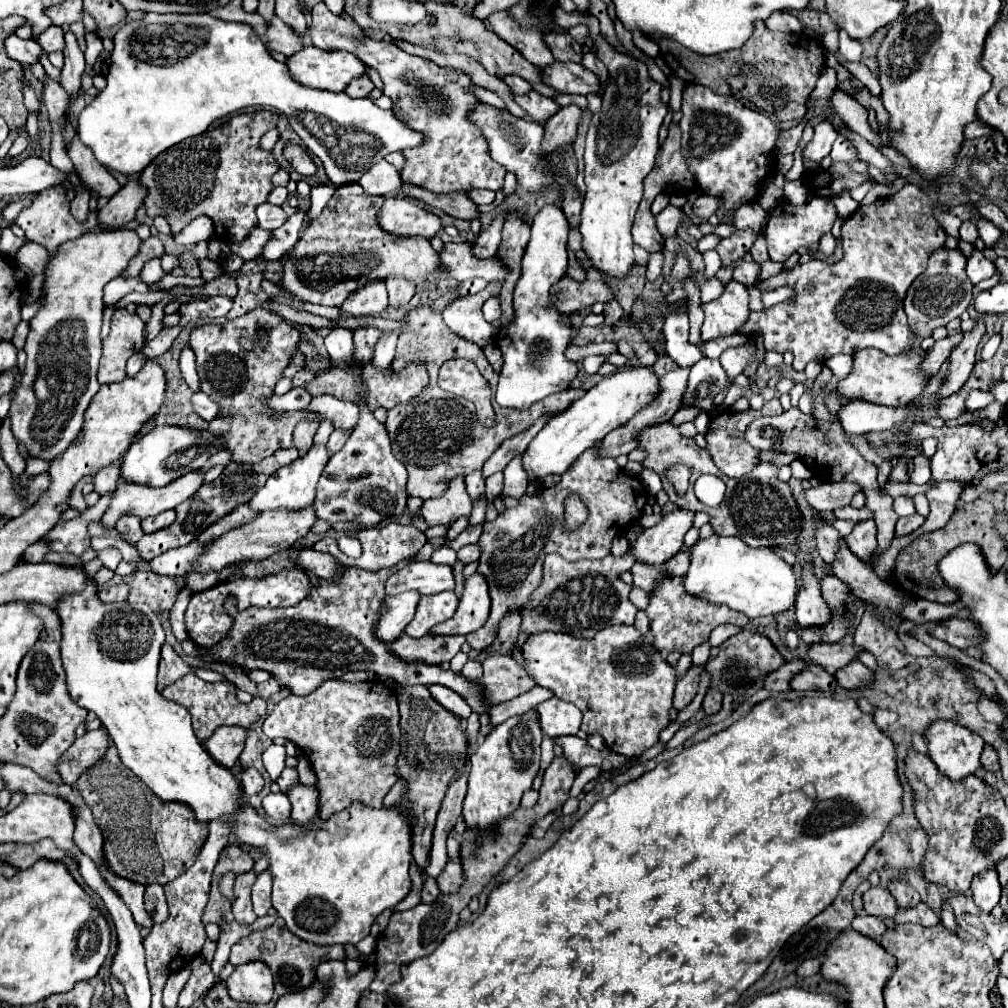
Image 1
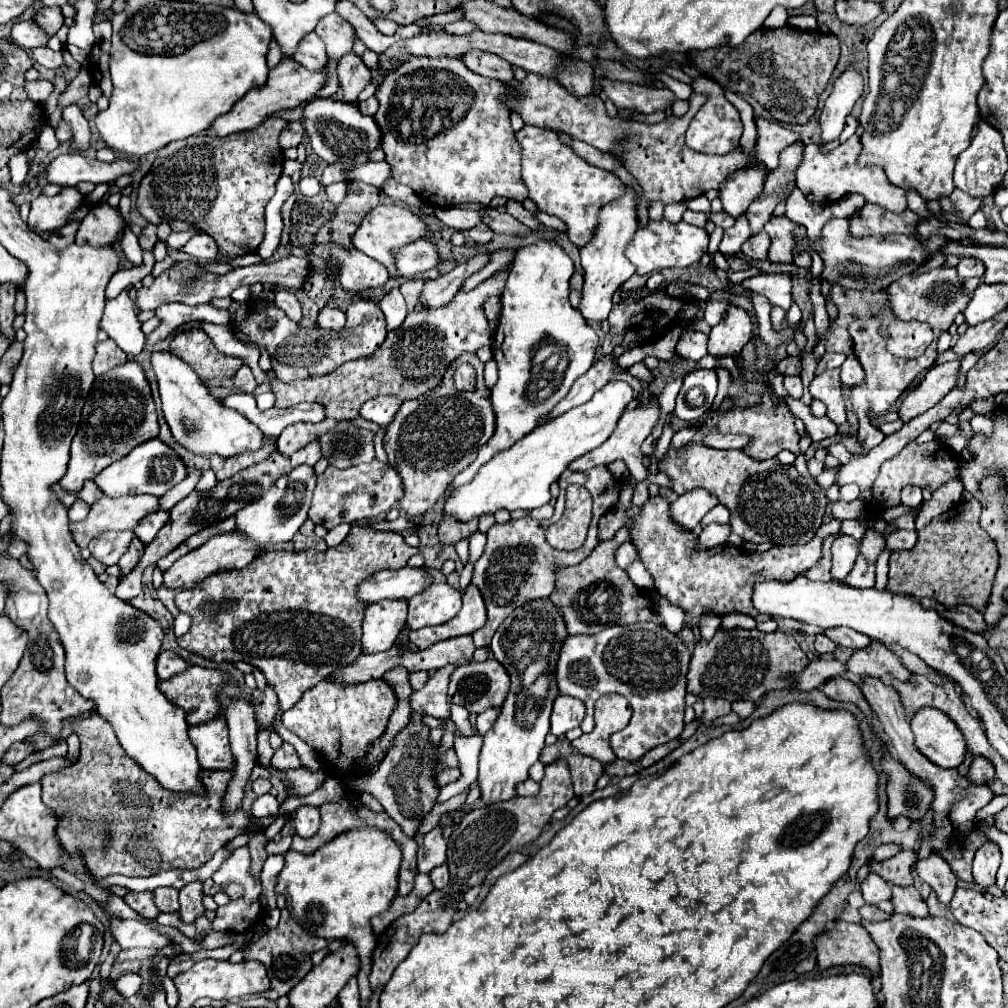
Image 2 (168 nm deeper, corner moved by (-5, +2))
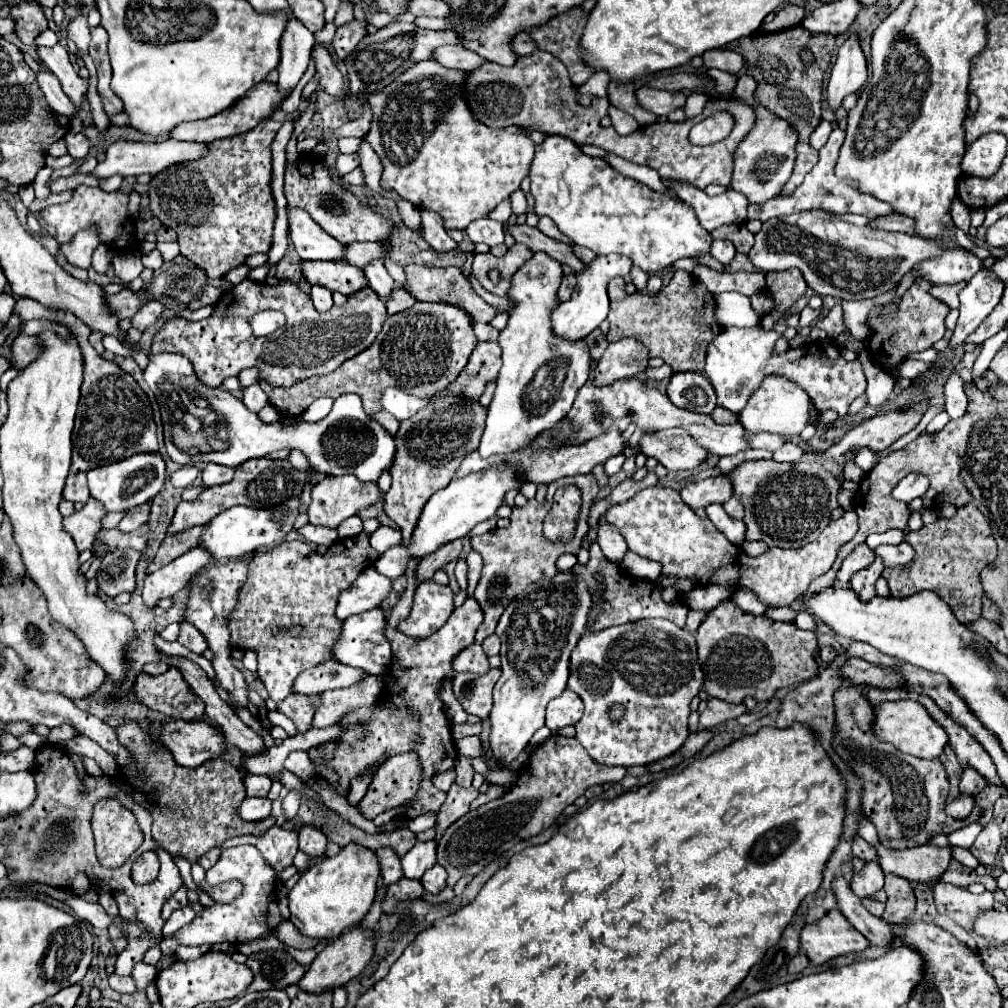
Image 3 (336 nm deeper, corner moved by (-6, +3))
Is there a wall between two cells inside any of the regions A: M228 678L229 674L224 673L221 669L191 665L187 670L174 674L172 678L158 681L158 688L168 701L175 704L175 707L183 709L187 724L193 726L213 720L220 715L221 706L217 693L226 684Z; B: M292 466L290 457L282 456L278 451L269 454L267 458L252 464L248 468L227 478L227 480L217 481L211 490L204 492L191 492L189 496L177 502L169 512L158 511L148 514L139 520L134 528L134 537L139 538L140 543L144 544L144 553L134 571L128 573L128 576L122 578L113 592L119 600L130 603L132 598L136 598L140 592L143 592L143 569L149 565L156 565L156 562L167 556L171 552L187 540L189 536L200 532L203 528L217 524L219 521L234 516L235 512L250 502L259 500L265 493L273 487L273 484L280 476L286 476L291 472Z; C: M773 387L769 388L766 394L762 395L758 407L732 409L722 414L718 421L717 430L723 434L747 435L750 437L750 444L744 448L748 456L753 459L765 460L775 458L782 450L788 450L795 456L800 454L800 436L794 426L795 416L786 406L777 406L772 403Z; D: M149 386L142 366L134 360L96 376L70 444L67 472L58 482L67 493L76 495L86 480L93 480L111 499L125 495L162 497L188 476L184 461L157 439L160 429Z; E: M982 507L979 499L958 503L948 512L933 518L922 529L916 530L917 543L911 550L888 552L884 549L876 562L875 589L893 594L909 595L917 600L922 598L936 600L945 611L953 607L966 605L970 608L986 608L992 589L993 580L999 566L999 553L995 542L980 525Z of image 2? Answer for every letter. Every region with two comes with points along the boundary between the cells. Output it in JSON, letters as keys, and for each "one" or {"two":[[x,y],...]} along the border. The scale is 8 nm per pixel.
{"A":"one","B":{"two":[[169,512],[168,518],[152,540],[144,545]]},"C":"one","D":{"two":[[156,439],[153,438],[140,443],[122,458],[109,463],[92,479]]},"E":{"two":[[890,553],[887,563],[886,590]]}}

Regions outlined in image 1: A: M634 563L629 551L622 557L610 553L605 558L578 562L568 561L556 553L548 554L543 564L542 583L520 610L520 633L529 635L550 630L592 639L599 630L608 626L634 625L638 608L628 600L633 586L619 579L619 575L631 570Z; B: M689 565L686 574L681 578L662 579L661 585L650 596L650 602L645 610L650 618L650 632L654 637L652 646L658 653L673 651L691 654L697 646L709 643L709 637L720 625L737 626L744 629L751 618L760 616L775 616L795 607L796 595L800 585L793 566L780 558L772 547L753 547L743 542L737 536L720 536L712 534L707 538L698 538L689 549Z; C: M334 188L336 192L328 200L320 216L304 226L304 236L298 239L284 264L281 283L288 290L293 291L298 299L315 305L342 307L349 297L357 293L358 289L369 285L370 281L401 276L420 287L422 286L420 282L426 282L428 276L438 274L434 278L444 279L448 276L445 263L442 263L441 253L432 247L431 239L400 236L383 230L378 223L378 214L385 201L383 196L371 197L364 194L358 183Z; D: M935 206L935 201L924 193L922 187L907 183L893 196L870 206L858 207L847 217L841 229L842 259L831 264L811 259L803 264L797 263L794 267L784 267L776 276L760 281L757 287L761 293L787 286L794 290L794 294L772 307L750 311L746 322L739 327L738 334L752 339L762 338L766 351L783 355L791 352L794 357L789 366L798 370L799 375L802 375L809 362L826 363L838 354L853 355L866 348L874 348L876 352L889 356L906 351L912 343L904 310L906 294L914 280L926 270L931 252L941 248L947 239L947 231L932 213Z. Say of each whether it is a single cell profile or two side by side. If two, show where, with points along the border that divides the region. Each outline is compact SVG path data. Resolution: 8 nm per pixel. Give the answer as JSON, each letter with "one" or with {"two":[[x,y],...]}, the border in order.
{"A":"one","B":{"two":[[682,577],[682,588],[687,593],[711,603],[725,604],[749,618]]},"C":"one","D":"one"}

